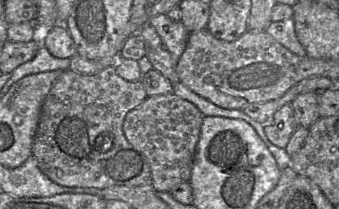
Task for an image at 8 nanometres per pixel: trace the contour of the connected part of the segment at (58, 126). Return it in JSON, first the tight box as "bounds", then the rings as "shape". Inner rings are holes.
{"bounds":[32,66,152,189],"shape":[[[109,66],[97,74],[83,75],[72,70],[66,70],[53,83],[50,92],[42,105],[38,128],[32,145],[32,155],[37,159],[38,167],[50,180],[64,187],[84,187],[105,189],[112,186],[152,186],[152,176],[149,163],[145,156],[137,151],[127,140],[123,131],[126,114],[138,107],[148,97],[142,81],[127,81],[120,77],[114,66]]]}

